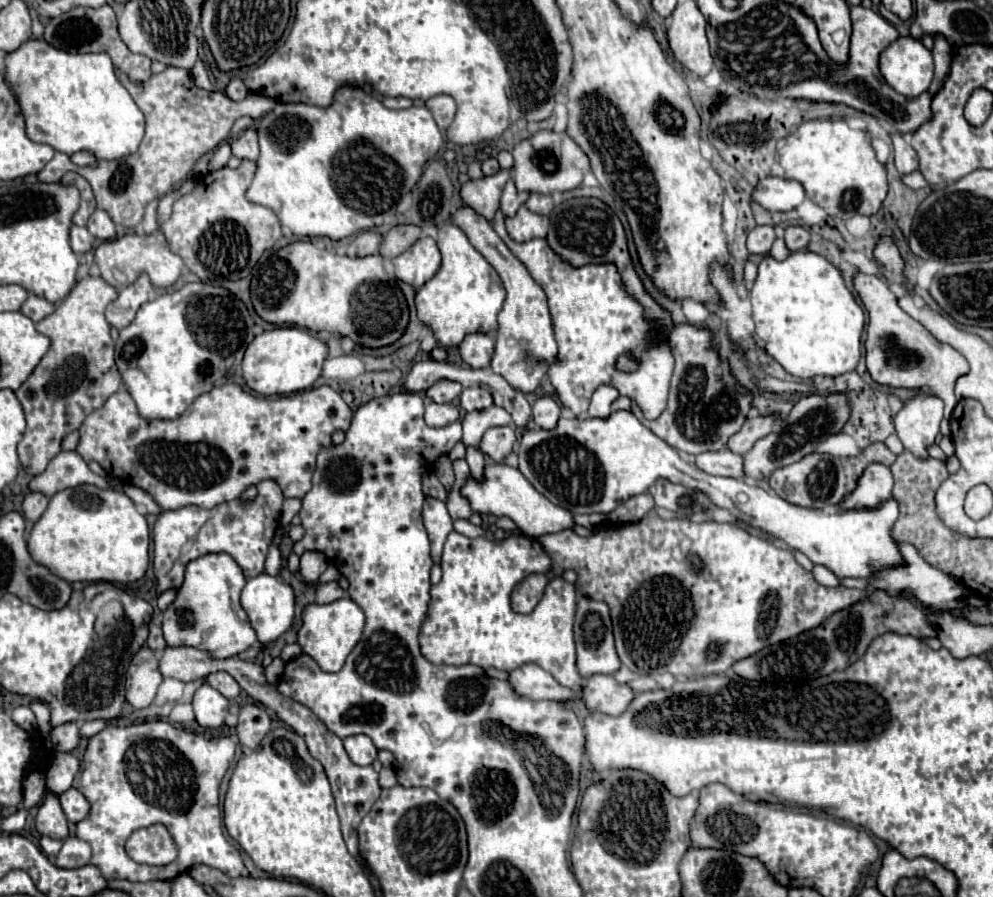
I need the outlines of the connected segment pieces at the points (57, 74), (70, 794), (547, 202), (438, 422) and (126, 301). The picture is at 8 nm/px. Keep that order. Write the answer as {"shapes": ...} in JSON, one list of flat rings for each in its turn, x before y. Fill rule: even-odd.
{"shapes":[[[28,40,18,50,6,54,4,74,22,106,22,114,26,120,26,134,30,136,30,140,48,144,54,150,64,152,68,156,84,150,90,152,96,160,118,160,138,150,140,140,144,136,144,114,132,100,130,92,118,80,116,68,110,56,106,56,104,52,68,54,56,50,44,40]],[[76,788,66,790,66,792,60,796,60,804,62,804,62,810,64,810,66,818,68,818,72,824,82,822,82,820,88,816,88,812,90,812,88,800,86,800]],[[530,194,530,198,526,200,526,208,534,214,550,214,554,204,552,204,552,198,550,196,544,196,544,194]],[[430,402,426,406,426,412,424,412,424,422,432,428,440,428,440,426,448,426,452,422,456,422,460,418,458,414,458,408,452,406,452,404,436,404,436,402]],[[142,274,134,284,120,290,118,298,106,308,106,320,110,322,110,326,118,330,126,328,134,320,138,308,150,300,150,292,152,284,146,274]]]}

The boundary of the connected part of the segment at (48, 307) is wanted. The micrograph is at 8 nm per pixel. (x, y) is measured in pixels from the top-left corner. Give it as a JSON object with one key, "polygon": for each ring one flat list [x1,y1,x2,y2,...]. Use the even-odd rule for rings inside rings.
{"polygon":[[28,294,28,300,22,304,20,312,26,314,30,320,34,322,40,322,42,318,46,318,48,314,54,312,54,304,50,304,48,300,42,300,40,296,34,296,34,294]]}

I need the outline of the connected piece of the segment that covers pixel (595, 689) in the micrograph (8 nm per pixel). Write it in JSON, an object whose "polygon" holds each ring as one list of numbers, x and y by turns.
{"polygon":[[604,674,590,676,584,686,584,704,588,710,608,716,620,716,634,696,636,694,628,684,620,684,614,680,614,676]]}

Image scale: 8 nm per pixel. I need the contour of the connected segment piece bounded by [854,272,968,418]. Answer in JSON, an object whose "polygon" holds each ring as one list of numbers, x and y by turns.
{"polygon":[[854,274,854,288,868,312,868,330,866,330,866,368,876,384,888,388,908,388,914,392,930,392,938,396,946,410,944,416,950,418,958,398,954,396,954,384,958,376,968,372,966,358,950,348,948,344,936,340,918,320,908,316,900,306,896,294,888,288,888,284,872,274]]}

